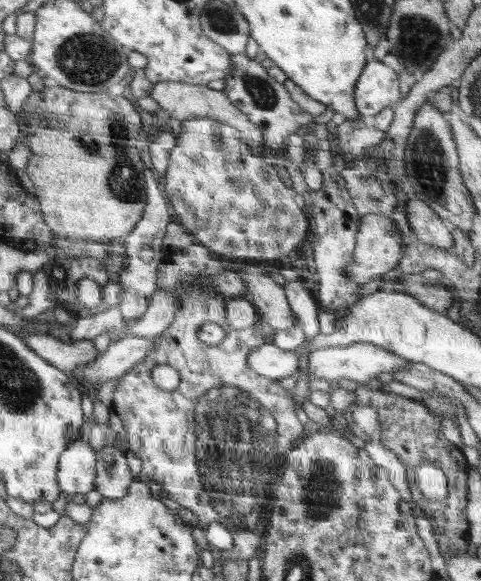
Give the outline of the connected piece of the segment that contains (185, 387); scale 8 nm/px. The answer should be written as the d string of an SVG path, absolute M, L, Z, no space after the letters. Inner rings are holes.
M194 243L186 250L178 250L170 258L163 258L156 273L157 290L181 293L179 311L169 328L154 337L154 350L120 378L112 399L112 410L123 421L128 436L128 451L141 459L141 473L148 475L158 491L175 506L187 507L194 512L198 518L197 526L202 531L214 521L231 531L233 547L214 550L217 559L249 561L251 557L258 557L260 549L263 549L269 522L268 507L271 508L274 503L272 491L276 491L277 481L284 472L287 451L295 446L296 437L300 437L304 429L294 415L293 395L282 388L278 380L258 375L248 365L252 349L262 347L266 339L259 328L242 330L228 325L227 302L210 286L212 277L226 273L216 261L216 255L204 245ZM211 321L225 331L225 339L214 347L208 347L198 339L200 327ZM164 364L175 367L180 374L180 383L172 391L160 389L151 376L151 371L157 365Z

